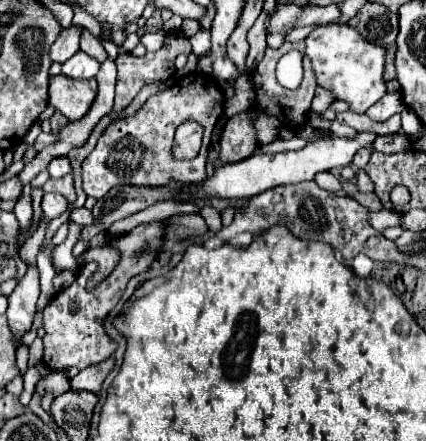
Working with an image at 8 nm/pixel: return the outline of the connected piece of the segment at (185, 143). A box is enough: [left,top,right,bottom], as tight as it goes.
[172,123,198,159]

